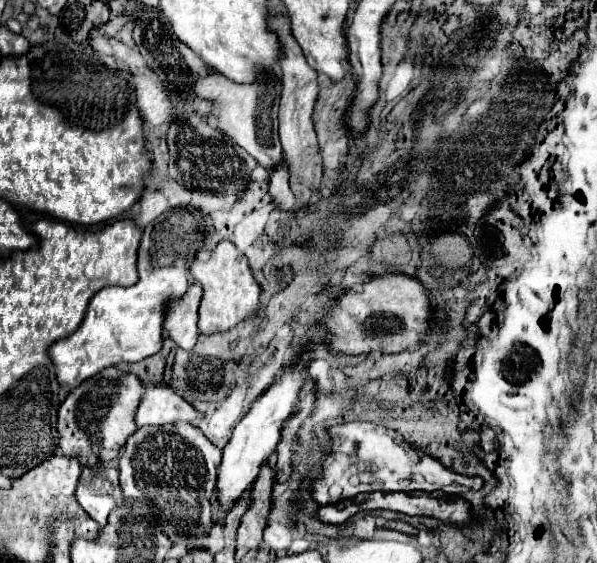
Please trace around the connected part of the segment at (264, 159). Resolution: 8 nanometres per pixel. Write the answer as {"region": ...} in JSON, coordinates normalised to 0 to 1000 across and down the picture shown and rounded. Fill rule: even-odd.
{"region":[[[358,131],[358,135],[348,135],[348,139],[328,142],[325,160],[328,160],[328,167],[335,174],[362,181],[365,227],[372,234],[379,234],[385,245],[392,245],[392,252],[402,256],[422,281],[429,281],[432,291],[442,302],[456,306],[456,302],[462,302],[472,291],[476,270],[469,263],[469,252],[459,263],[446,263],[446,259],[439,259],[432,252],[432,220],[429,220],[429,210],[432,210],[432,178],[442,167],[442,149],[392,149],[382,139],[375,139],[372,131]]]}

